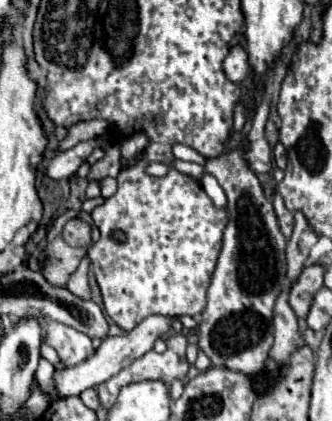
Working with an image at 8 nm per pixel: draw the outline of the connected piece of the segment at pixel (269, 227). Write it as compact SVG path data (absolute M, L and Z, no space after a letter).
M240 150L222 154L218 158L208 158L204 170L218 180L228 196L228 226L224 230L222 252L212 276L212 284L208 288L208 304L200 314L198 346L212 360L214 366L226 366L250 376L264 368L264 360L268 358L272 346L272 308L278 294L282 292L282 282L286 280L286 238L280 232L272 202L264 198L262 186L256 174L242 160Z

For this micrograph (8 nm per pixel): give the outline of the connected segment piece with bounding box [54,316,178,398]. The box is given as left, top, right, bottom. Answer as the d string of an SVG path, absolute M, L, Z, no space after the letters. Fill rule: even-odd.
M148 316L144 318L132 332L122 334L122 336L108 336L102 340L100 348L82 364L76 366L66 366L66 368L56 368L54 370L54 388L56 388L56 396L58 398L66 398L66 396L78 396L80 392L88 390L88 388L96 388L98 384L106 382L108 378L112 378L114 374L118 374L118 370L126 368L128 364L132 364L136 358L144 356L148 350L152 350L154 342L158 338L162 338L170 328L172 322L178 320L176 316Z

